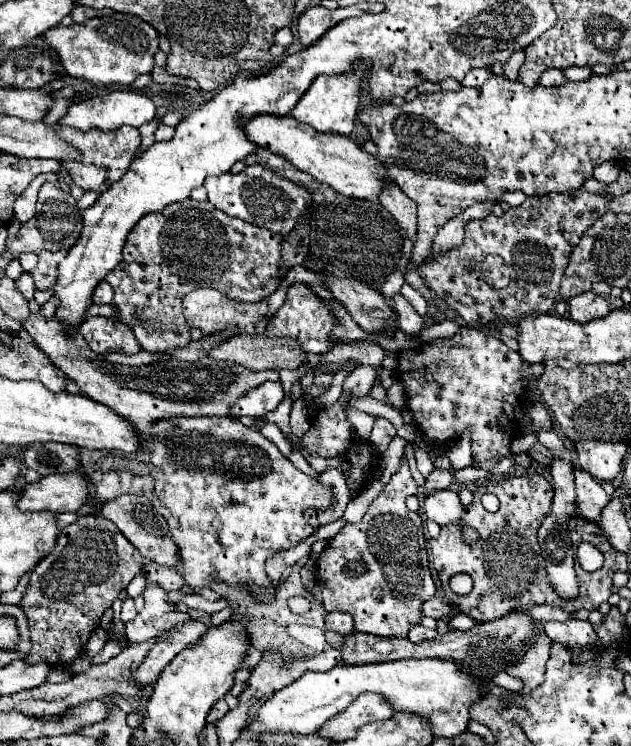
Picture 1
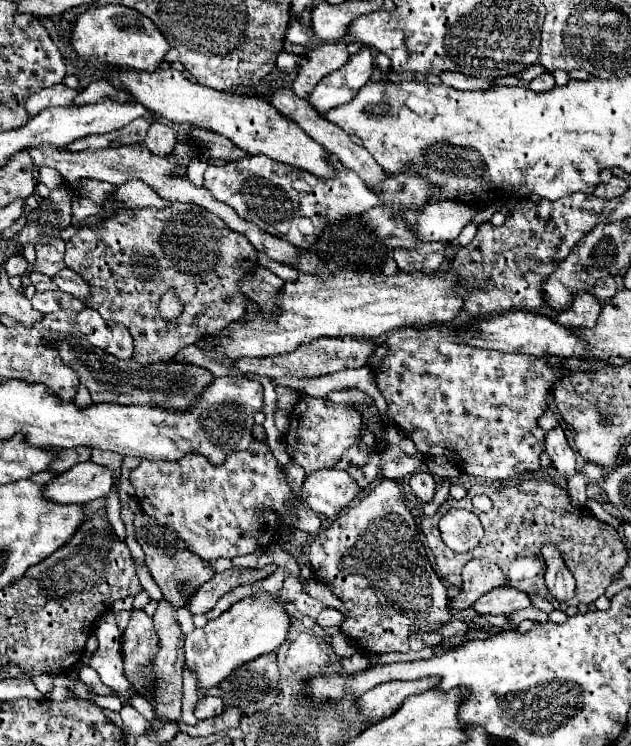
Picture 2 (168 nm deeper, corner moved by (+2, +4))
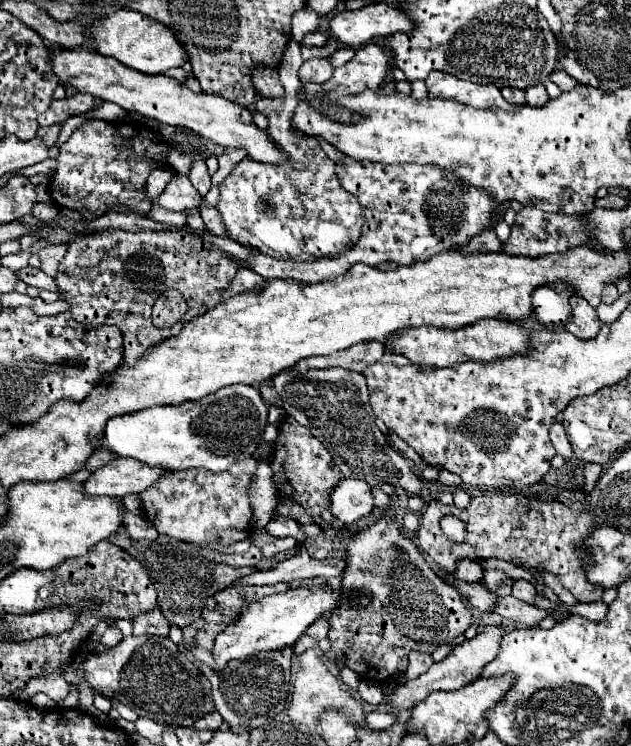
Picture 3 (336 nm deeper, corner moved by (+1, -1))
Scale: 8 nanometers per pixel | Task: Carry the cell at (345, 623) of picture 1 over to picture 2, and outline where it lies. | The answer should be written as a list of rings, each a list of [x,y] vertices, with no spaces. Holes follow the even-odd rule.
[[[325,608],[325,610],[317,616],[317,624],[323,626],[323,628],[327,628],[327,626],[341,626],[343,618],[345,618],[343,612],[339,612],[339,610],[335,610],[335,608]]]

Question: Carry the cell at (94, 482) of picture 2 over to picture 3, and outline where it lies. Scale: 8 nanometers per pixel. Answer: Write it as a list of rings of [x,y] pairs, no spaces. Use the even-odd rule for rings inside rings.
[[[114,459],[88,477],[88,481],[84,483],[84,491],[86,495],[92,495],[92,497],[108,495],[108,497],[122,499],[128,493],[146,491],[166,473],[168,469],[150,467],[142,461]]]

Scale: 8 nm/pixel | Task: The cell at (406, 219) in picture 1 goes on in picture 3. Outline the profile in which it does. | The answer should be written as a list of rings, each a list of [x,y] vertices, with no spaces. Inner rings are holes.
[[[254,65],[250,69],[250,79],[256,87],[256,91],[262,95],[262,97],[280,97],[284,93],[282,89],[282,83],[278,79],[278,69],[266,69],[264,65]]]

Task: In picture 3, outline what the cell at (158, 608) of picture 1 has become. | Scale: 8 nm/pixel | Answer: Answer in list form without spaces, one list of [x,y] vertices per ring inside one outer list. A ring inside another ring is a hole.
[[[126,637],[106,653],[88,655],[82,673],[94,691],[118,699],[140,717],[148,717],[162,727],[192,727],[196,719],[214,711],[208,679],[196,671],[184,653],[178,653],[178,647],[168,637]]]

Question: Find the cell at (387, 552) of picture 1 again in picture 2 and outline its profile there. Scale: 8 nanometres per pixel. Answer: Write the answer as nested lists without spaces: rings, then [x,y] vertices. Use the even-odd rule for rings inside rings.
[[[399,480],[375,482],[369,494],[365,494],[357,504],[353,502],[339,518],[331,522],[329,528],[321,530],[313,538],[307,548],[307,556],[313,576],[327,584],[347,608],[347,618],[341,624],[341,632],[349,636],[361,652],[409,652],[409,634],[437,632],[443,622],[451,620],[451,614],[447,612],[447,588],[431,568],[415,518],[403,500]]]

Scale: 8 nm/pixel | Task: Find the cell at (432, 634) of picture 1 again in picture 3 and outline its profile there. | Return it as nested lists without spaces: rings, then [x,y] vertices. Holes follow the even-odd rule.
[[[412,651],[410,653],[410,663],[408,663],[408,669],[404,673],[404,681],[410,681],[422,673],[426,673],[432,665],[432,657],[428,653],[420,653],[420,651]]]

